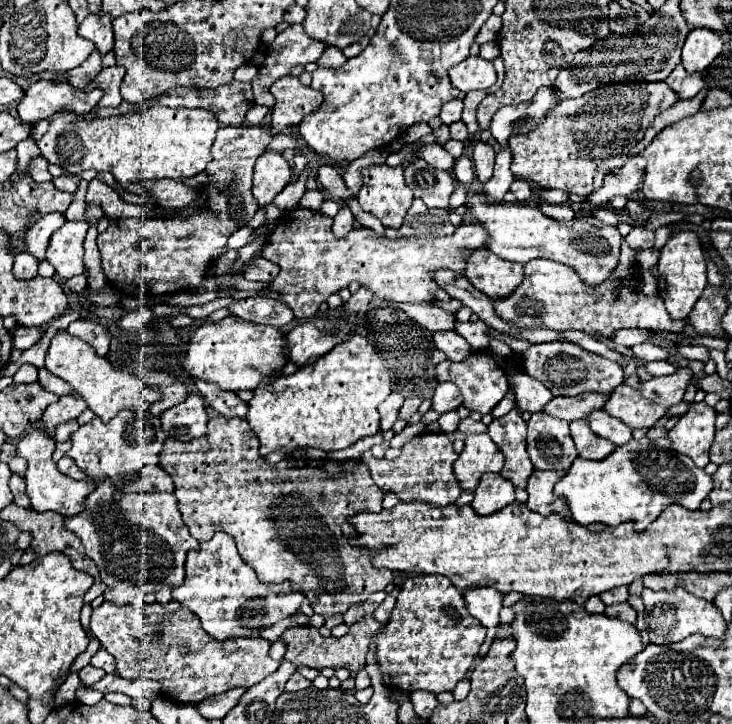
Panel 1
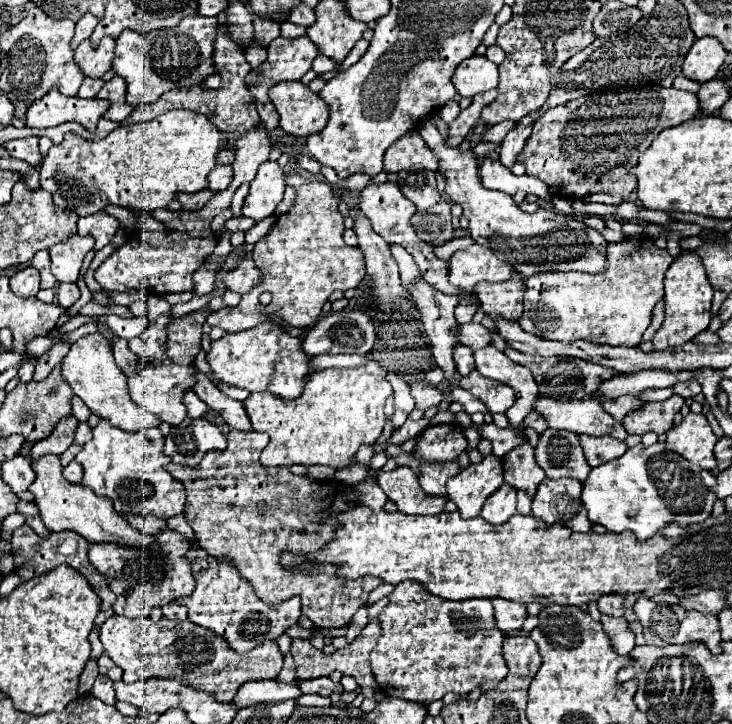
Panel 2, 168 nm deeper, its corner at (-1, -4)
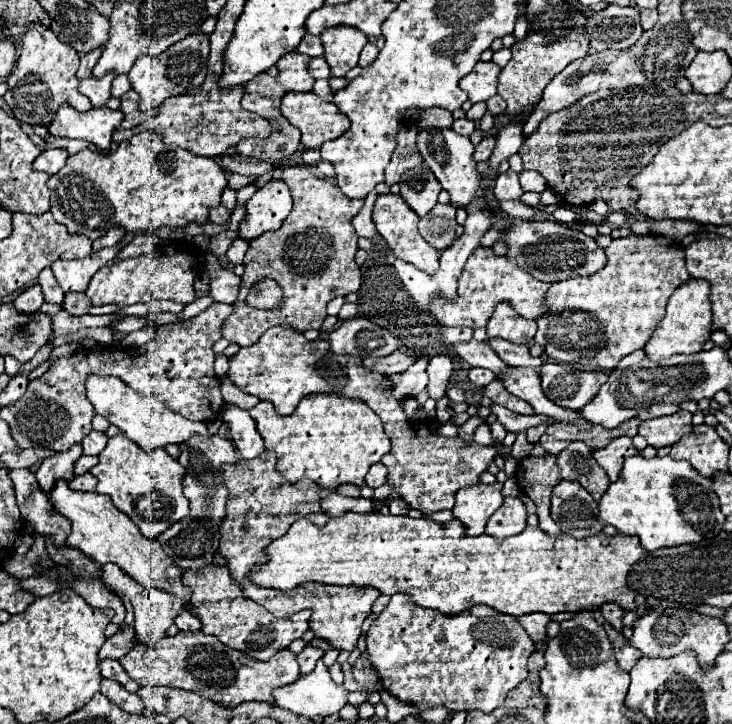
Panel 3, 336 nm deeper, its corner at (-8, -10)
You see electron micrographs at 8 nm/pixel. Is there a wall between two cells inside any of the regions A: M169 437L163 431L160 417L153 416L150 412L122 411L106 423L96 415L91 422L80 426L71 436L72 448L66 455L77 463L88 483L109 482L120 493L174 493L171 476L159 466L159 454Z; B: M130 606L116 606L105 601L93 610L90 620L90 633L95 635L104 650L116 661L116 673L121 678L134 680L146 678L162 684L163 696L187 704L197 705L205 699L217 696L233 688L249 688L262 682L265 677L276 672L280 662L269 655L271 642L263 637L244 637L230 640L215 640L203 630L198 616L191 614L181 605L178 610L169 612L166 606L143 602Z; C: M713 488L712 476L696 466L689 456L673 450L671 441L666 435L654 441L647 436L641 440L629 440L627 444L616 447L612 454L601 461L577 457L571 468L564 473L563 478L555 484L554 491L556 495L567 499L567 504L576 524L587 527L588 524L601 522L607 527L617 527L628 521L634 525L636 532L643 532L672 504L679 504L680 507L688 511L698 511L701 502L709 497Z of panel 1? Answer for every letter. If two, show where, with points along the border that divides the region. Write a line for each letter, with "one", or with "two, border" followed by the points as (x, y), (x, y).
A: one
B: one
C: one

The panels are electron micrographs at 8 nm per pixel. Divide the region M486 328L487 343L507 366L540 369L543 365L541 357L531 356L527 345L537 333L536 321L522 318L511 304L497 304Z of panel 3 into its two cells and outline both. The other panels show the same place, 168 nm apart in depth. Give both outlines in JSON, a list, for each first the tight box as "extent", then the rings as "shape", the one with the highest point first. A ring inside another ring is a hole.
[{"extent":[486,302,537,344],"shape":[[[500,302],[486,325],[488,339],[500,338],[513,344],[527,344],[537,333],[536,321],[522,318],[511,304]]]},{"extent":[486,338,544,369],"shape":[[[500,338],[487,339],[486,341],[501,358],[501,361],[507,363],[507,366],[540,369],[544,363],[541,357],[531,356],[530,347],[527,344],[513,344]]]}]

